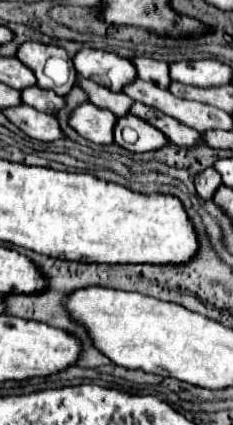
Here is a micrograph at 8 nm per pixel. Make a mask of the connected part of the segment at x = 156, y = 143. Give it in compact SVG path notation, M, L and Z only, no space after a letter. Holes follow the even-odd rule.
M127 115L127 117L117 119L117 123L115 123L115 143L129 149L131 153L145 153L145 151L155 151L155 149L163 147L167 143L167 137L161 131L157 131L153 125L149 125L147 121L141 121L135 115ZM125 127L129 127L137 133L137 139L133 143L127 143L123 139L121 131Z

